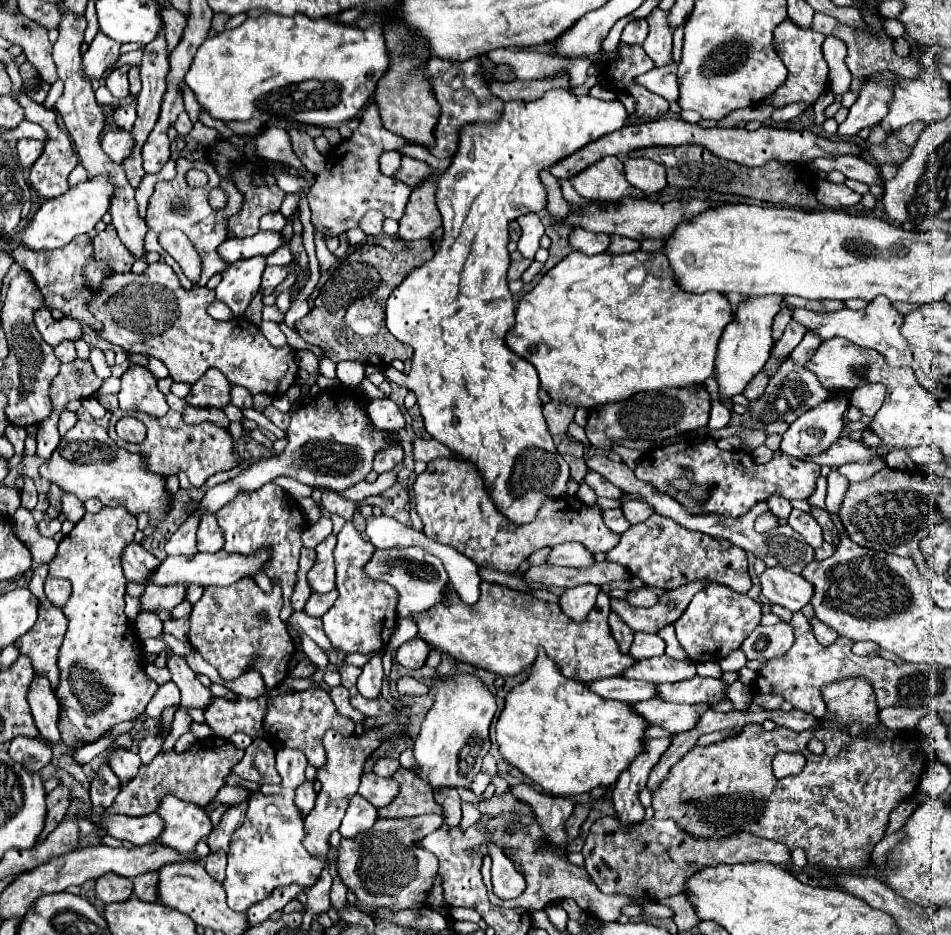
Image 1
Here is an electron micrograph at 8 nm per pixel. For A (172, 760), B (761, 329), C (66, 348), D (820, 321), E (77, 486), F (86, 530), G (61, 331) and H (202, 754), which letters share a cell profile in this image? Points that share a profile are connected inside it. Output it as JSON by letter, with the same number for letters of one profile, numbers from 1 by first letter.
{"A":1,"B":2,"C":3,"D":4,"E":5,"F":6,"G":7,"H":1}

